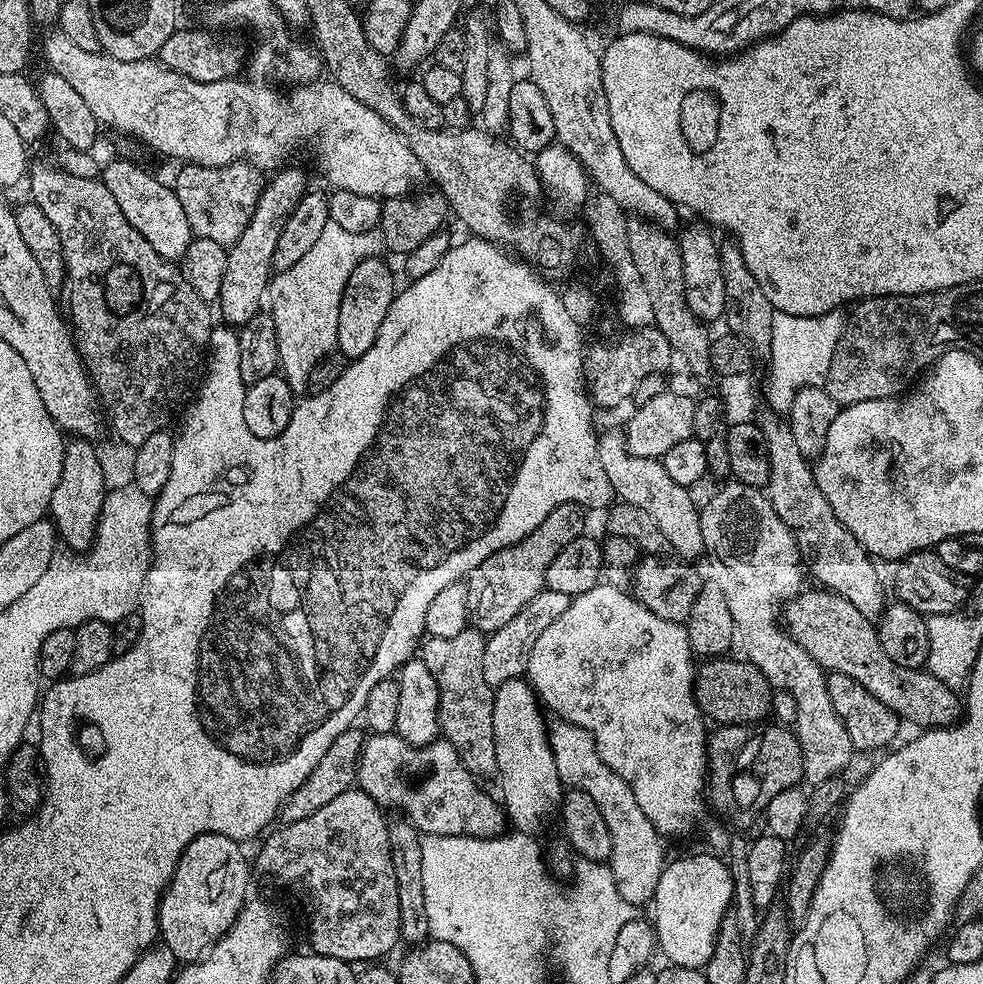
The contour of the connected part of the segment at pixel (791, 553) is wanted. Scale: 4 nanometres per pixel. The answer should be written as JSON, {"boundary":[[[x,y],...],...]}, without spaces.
{"boundary":[[[739,482],[721,484],[724,485],[700,508],[702,542],[707,559],[712,559],[711,579],[720,587],[722,594],[726,594],[726,606],[730,606],[730,614],[734,618],[738,644],[744,647],[743,659],[762,670],[773,689],[794,694],[794,706],[798,706],[794,731],[802,746],[804,780],[813,786],[819,786],[831,776],[839,776],[853,763],[854,749],[850,734],[846,734],[846,726],[842,726],[842,718],[834,714],[830,694],[826,691],[828,677],[825,670],[782,627],[782,609],[785,603],[799,595],[806,584],[806,568],[802,563],[800,547],[796,545],[794,534],[788,529],[786,522],[778,518],[774,506],[761,489]]]}

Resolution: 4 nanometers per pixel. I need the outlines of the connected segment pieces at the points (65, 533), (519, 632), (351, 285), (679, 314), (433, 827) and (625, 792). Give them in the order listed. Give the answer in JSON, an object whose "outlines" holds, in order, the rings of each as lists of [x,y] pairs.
{"outlines":[[[[72,438],[65,443],[62,474],[54,494],[50,498],[48,512],[56,526],[57,537],[65,549],[76,554],[83,554],[92,546],[96,538],[96,523],[104,505],[106,487],[104,488],[104,468],[100,465],[100,456],[96,453],[97,445],[89,440]]],[[[547,590],[538,593],[534,598],[506,622],[497,632],[491,633],[485,639],[482,650],[482,678],[493,686],[499,686],[511,680],[521,679],[527,673],[530,662],[530,650],[534,650],[534,642],[538,642],[538,634],[558,618],[558,614],[563,614],[568,609],[569,596],[549,592]]],[[[371,256],[354,266],[354,274],[350,274],[346,290],[342,290],[336,335],[336,348],[349,361],[357,360],[362,354],[366,354],[366,350],[370,350],[370,346],[374,346],[374,338],[378,338],[378,326],[382,326],[386,319],[386,310],[390,310],[397,291],[396,276],[388,269],[384,258]]],[[[641,216],[629,217],[627,230],[632,262],[638,269],[651,299],[655,316],[654,326],[666,335],[666,340],[679,355],[682,354],[696,375],[709,375],[712,372],[710,362],[712,333],[710,334],[707,329],[709,328],[707,323],[700,320],[686,302],[679,241],[665,229]]],[[[395,732],[369,735],[364,741],[364,749],[360,752],[360,761],[356,767],[356,784],[363,792],[370,794],[370,798],[374,798],[374,802],[378,802],[381,808],[385,810],[391,809],[391,804],[396,808],[401,808],[401,810],[404,811],[401,813],[403,813],[408,821],[410,821],[415,828],[420,829],[421,833],[429,836],[475,836],[477,838],[491,838],[505,835],[506,832],[506,813],[501,801],[497,799],[493,793],[492,797],[490,793],[483,792],[483,790],[480,789],[481,781],[472,775],[471,770],[460,763],[460,755],[454,750],[452,743],[443,738],[437,738],[433,740],[431,744],[425,744],[424,747],[419,748],[410,742],[406,742],[400,736],[397,736]]],[[[556,722],[556,725],[551,725],[548,741],[561,782],[575,791],[590,794],[590,798],[594,798],[594,806],[602,810],[602,818],[606,818],[612,847],[610,867],[618,892],[633,906],[652,902],[658,888],[658,880],[666,865],[665,841],[650,822],[650,818],[642,814],[642,809],[634,798],[634,790],[630,790],[630,786],[626,786],[626,782],[622,782],[622,778],[618,778],[618,774],[614,774],[614,770],[606,766],[606,762],[602,762],[594,746],[594,738],[586,730],[573,724]]]]}

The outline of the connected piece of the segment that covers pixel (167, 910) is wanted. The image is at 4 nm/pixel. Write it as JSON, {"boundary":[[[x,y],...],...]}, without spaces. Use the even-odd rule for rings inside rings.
{"boundary":[[[202,834],[186,846],[178,866],[174,870],[172,880],[168,884],[168,889],[164,891],[164,897],[160,900],[160,913],[158,922],[160,923],[159,939],[163,947],[169,948],[174,953],[174,958],[178,962],[195,962],[212,947],[219,942],[230,930],[230,926],[238,918],[238,914],[244,908],[249,899],[248,893],[248,868],[250,872],[250,860],[244,857],[241,841],[231,840],[222,834]]]}

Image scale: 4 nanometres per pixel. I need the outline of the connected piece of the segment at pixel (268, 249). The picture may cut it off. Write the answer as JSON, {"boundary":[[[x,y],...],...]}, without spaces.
{"boundary":[[[285,166],[267,177],[262,194],[258,198],[258,206],[254,206],[254,214],[250,214],[250,222],[246,222],[246,230],[242,230],[242,238],[238,238],[238,242],[234,242],[228,249],[218,301],[218,316],[219,319],[220,316],[224,319],[221,321],[225,325],[239,326],[250,322],[250,318],[261,312],[265,303],[268,281],[274,275],[272,255],[274,246],[278,246],[278,234],[282,234],[286,218],[294,210],[294,206],[298,206],[309,187],[303,170],[292,167]]]}

